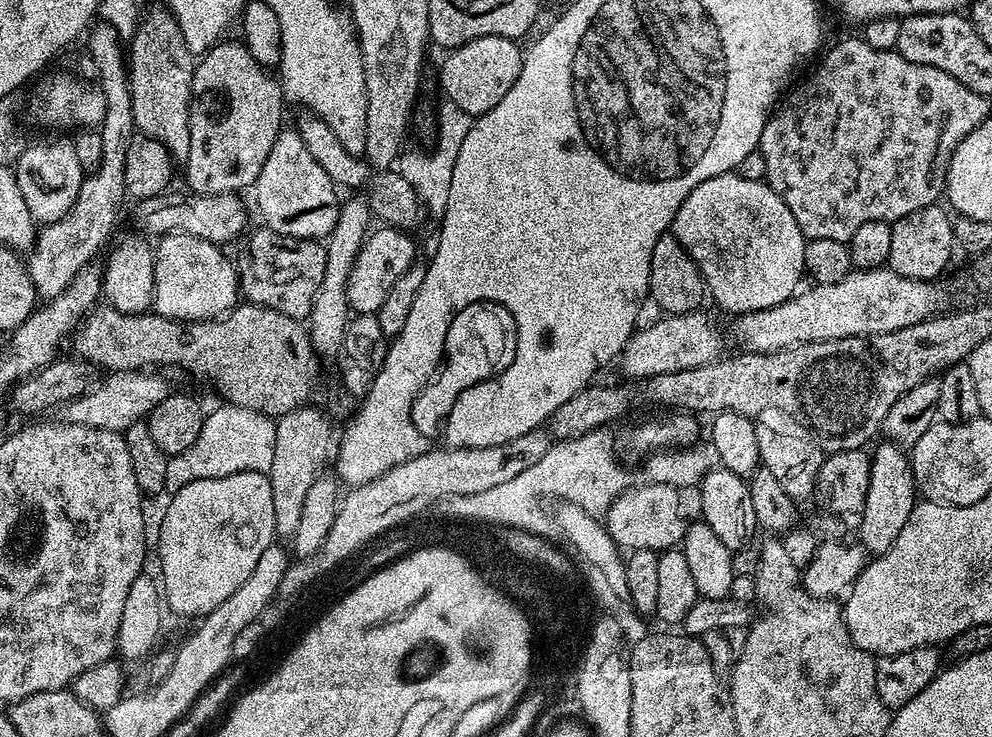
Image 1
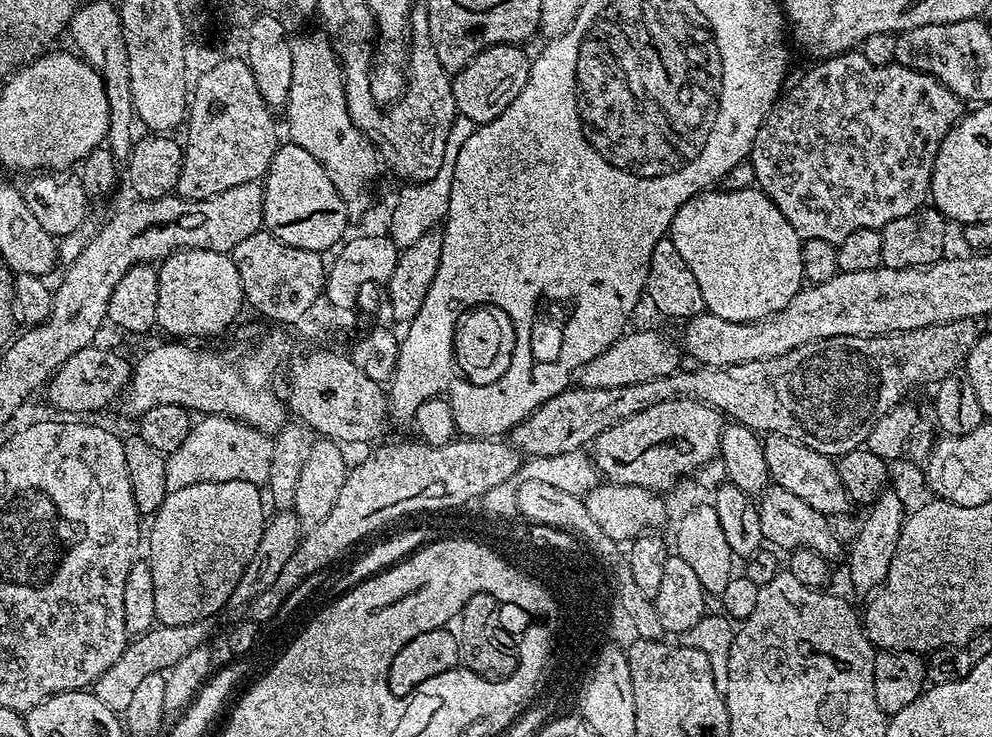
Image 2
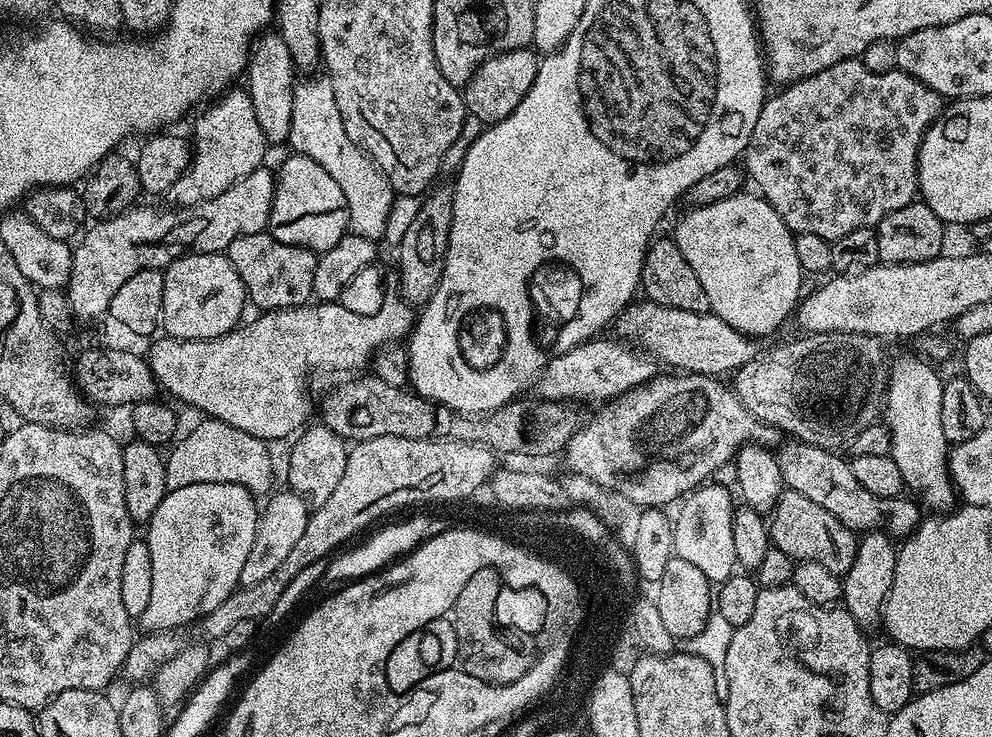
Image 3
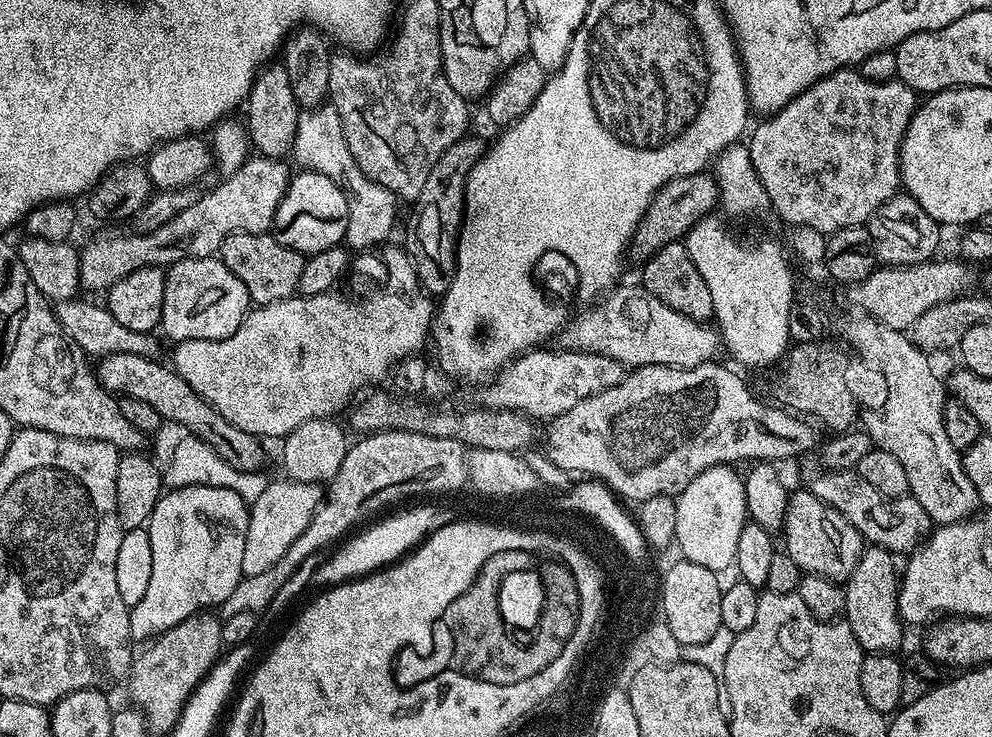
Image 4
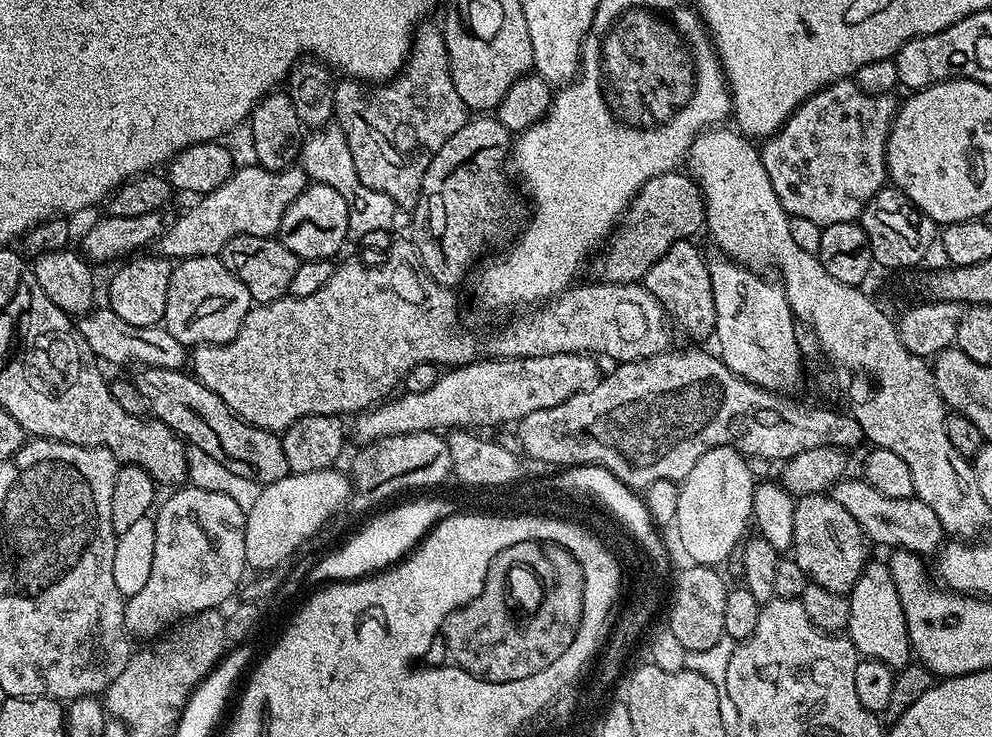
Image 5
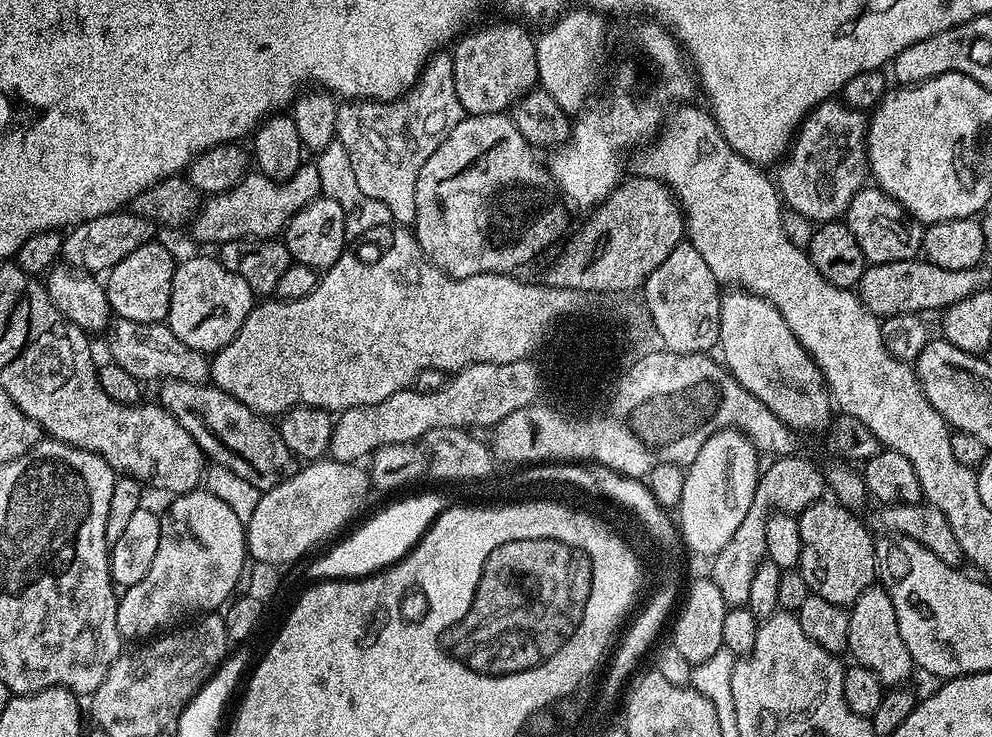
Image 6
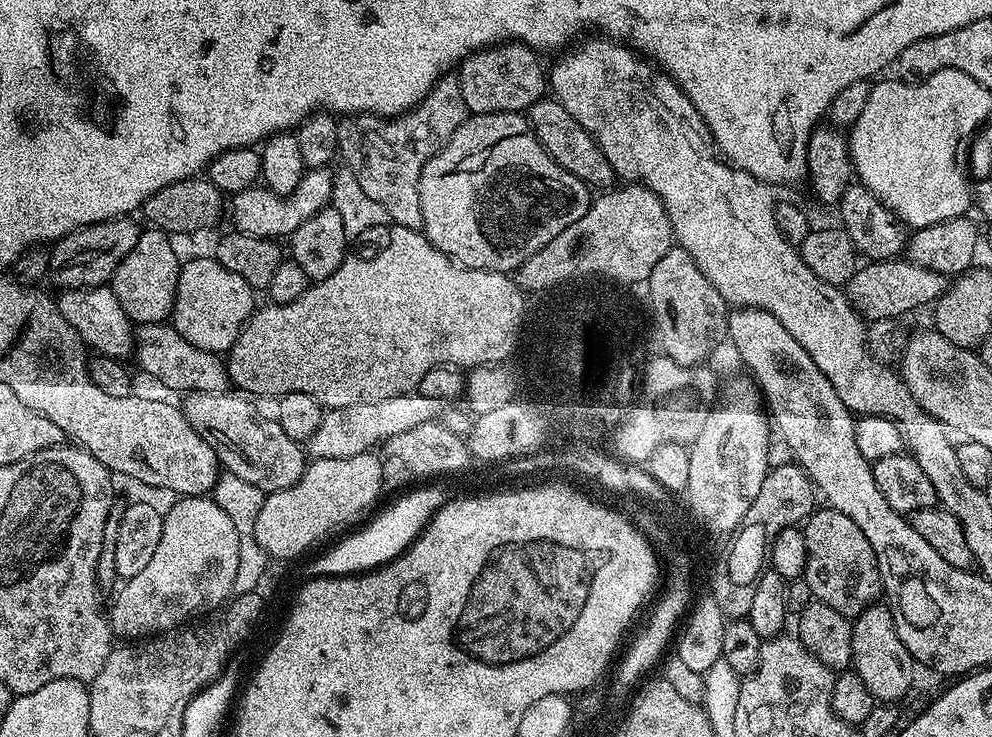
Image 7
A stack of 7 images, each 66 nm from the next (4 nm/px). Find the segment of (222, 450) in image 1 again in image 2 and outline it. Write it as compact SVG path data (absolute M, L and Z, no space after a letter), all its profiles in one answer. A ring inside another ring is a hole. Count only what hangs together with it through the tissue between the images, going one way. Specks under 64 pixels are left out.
M213 415L193 423L186 434L186 442L182 451L175 457L180 469L175 469L174 476L180 482L201 484L217 480L230 482L241 480L257 486L267 485L270 478L270 462L274 462L274 440L267 432L259 432L240 420L231 416Z

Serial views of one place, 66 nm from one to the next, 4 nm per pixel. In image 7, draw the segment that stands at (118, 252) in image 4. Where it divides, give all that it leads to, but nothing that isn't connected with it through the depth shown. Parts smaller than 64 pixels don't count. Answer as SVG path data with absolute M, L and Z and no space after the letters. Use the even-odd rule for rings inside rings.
M331 167L309 168L304 177L290 190L288 196L274 194L269 188L263 186L251 186L241 192L235 193L230 200L230 212L232 208L231 227L238 232L245 232L251 236L267 236L269 238L291 237L302 222L312 218L324 208L329 207L332 199L332 186L334 172Z

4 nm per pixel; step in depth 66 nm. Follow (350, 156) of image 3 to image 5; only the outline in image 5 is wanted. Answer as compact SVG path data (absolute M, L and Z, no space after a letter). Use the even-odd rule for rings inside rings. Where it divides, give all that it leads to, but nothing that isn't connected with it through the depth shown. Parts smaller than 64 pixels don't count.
M339 126L315 129L305 139L304 147L300 149L298 164L308 175L309 181L330 186L334 190L338 190L338 194L342 194L342 198L346 198L348 203L348 234L353 241L360 240L363 236L370 235L371 232L384 232L391 226L392 215L397 215L398 212L395 202L386 198L386 194L378 194L374 190L370 190L370 186L362 186L362 178L358 178L358 170L354 170L354 158L350 158L350 146L346 146L346 138Z

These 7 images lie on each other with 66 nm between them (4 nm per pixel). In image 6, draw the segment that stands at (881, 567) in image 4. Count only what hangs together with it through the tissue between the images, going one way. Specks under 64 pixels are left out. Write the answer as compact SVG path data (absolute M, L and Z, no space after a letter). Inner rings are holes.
M883 586L867 588L851 605L849 616L849 638L847 651L857 665L869 668L881 684L900 686L911 672L914 665L910 658L910 650L906 650L906 642L902 642L902 634L898 634L898 614L894 614L894 602L890 602L890 594Z

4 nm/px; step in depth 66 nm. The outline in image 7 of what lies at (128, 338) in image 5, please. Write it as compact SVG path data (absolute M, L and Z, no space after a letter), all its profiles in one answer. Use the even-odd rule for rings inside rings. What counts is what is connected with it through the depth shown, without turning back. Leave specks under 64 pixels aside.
M171 323L141 324L134 332L134 360L148 376L153 376L172 392L227 392L230 388L225 361L217 353L207 352L182 338Z

